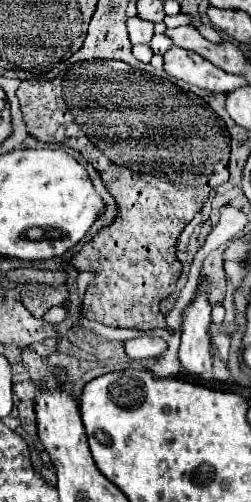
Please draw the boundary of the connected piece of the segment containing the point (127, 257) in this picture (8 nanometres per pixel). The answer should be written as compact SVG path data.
M63 72L53 80L23 80L17 88L17 98L21 102L29 134L41 142L61 142L73 150L79 150L101 174L119 206L117 220L93 236L93 240L73 256L75 268L93 270L97 274L85 292L83 316L117 328L153 330L165 326L165 316L159 312L159 302L175 290L175 282L181 274L181 262L175 256L175 240L183 232L185 224L191 222L203 208L209 192L229 178L227 162L231 140L223 118L219 118L219 114L215 114L215 110L211 110L205 102L205 94L195 94L191 84L171 78L171 82L167 82L167 98L159 98L159 110L143 114L131 130L123 130L123 126L119 126L115 134L107 134L107 138L99 138L99 142L87 142L87 134L75 126L75 118L71 118L71 110L67 110L67 98L63 98Z

